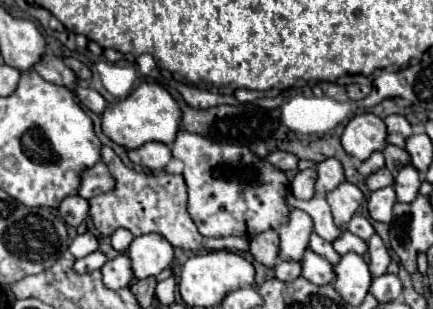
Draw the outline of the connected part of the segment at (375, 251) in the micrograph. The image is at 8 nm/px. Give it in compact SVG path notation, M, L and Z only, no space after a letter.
M375 233L371 239L369 239L369 257L371 257L371 275L373 277L379 277L383 273L387 273L387 265L391 263L391 255L383 243L383 239Z

